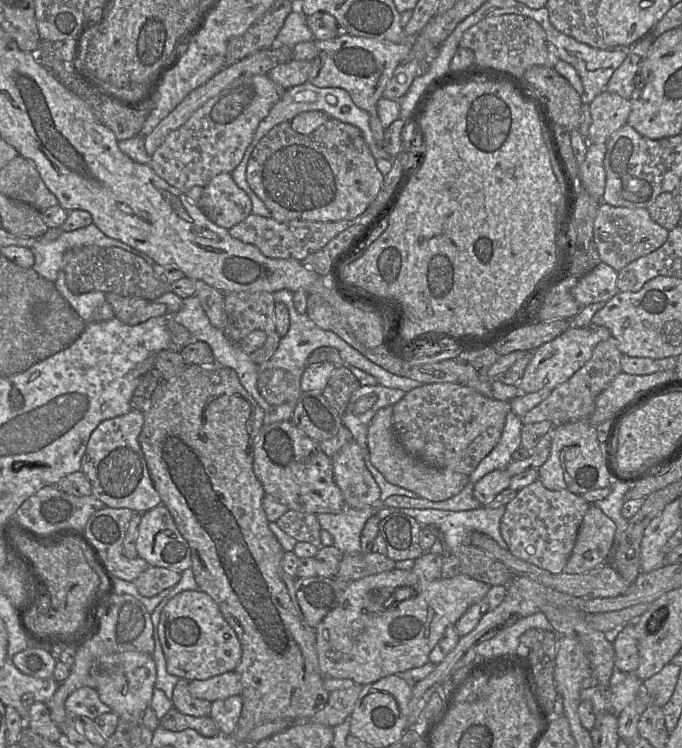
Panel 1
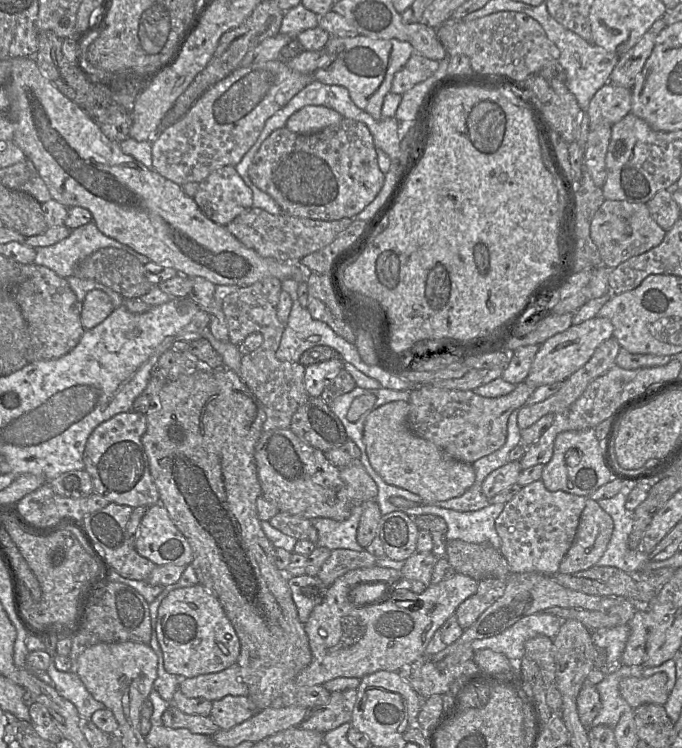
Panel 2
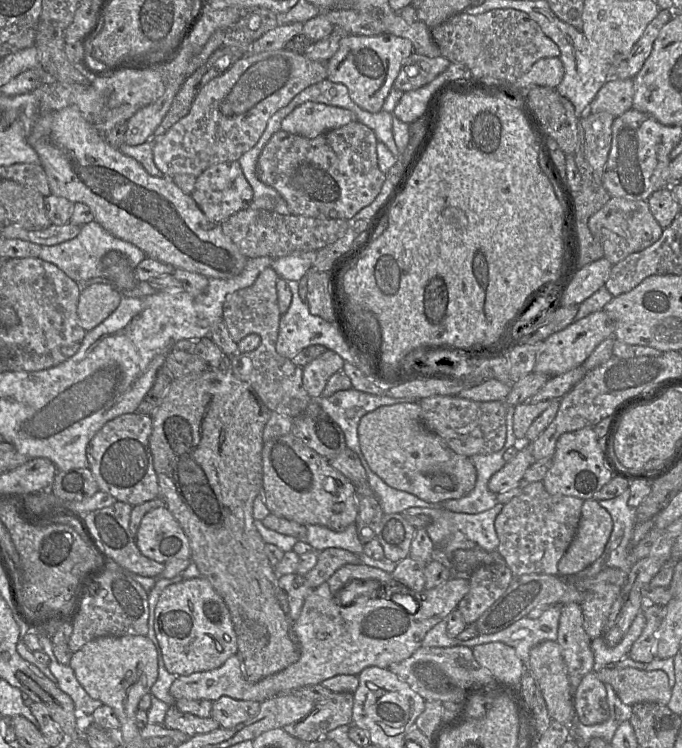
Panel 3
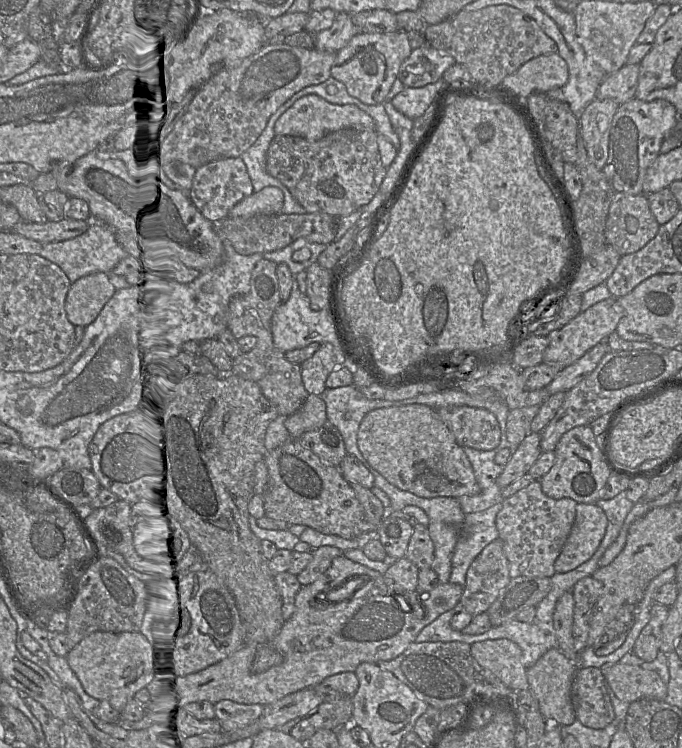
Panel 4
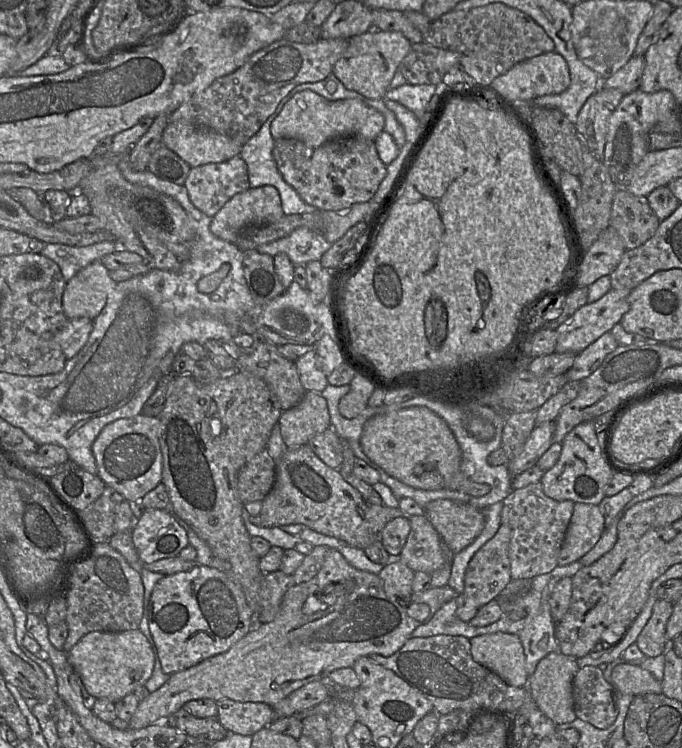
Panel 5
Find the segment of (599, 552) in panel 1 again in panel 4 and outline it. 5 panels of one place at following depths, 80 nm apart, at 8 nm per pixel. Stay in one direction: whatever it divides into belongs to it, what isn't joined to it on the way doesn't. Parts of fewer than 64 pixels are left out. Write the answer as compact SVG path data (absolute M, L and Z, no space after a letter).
M577 503L572 529L554 564L556 573L569 572L588 561L604 538L607 525L602 508L595 503Z

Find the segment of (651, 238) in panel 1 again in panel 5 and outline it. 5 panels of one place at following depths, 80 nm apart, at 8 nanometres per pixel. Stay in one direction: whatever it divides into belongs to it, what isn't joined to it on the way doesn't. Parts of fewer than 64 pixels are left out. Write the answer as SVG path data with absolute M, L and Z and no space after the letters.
M618 189L613 202L610 227L621 237L626 250L638 248L658 229L660 220L645 196L636 196L627 189Z

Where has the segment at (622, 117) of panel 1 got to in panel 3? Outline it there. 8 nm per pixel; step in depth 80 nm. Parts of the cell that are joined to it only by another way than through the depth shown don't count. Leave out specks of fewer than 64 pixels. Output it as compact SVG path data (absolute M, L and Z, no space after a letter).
M611 77L588 106L587 113L608 112L617 118L633 108L634 79Z

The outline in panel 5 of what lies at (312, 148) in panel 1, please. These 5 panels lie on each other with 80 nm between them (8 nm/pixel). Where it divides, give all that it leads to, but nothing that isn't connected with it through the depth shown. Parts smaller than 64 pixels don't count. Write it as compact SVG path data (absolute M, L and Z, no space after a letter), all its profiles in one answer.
M341 137L316 148L308 147L297 139L279 138L274 140L272 155L285 182L304 202L322 211L341 211L356 203L370 201L387 175L387 165L381 161L375 142L362 137Z

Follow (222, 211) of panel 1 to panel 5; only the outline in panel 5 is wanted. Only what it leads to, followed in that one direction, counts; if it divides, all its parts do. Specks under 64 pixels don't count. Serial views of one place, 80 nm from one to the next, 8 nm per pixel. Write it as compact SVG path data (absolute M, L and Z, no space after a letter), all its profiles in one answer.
M238 155L225 162L193 167L190 169L184 185L191 203L212 218L234 195L250 188L247 165Z

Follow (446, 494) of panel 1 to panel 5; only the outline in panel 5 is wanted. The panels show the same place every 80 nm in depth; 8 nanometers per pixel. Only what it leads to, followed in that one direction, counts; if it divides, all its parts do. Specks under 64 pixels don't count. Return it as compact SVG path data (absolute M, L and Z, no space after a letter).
M413 406L385 415L372 415L360 438L363 452L388 475L421 490L448 489L473 497L491 491L488 484L473 482L460 468L461 450L447 423L426 407Z

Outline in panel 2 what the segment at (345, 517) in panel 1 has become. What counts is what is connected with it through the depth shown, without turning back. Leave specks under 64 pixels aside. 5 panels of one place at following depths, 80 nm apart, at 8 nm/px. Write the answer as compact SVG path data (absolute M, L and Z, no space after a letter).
M353 504L350 516L344 521L329 518L310 519L318 534L317 547L329 550L349 549L362 552L364 549L357 542L357 529L362 515L361 504Z

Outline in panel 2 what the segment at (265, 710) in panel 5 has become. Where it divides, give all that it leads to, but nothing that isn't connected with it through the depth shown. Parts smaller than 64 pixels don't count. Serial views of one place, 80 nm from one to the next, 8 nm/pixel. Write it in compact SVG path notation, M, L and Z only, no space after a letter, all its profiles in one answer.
M226 696L212 702L210 717L220 730L230 730L255 713L256 708L247 696Z

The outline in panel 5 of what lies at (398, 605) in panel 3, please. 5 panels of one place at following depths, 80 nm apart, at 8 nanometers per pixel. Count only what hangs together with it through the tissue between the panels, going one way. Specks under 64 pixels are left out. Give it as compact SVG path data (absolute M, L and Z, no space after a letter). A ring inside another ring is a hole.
M329 548L318 574L307 582L294 585L285 593L274 620L253 626L228 651L170 675L159 689L139 702L137 710L128 722L128 728L138 730L163 722L191 700L230 699L239 702L261 702L274 707L292 692L312 681L327 683L328 675L334 670L353 668L355 661L360 657L372 654L392 656L412 637L417 627L426 624L444 604L457 596L449 585L418 593L412 592L405 597L388 596L378 575L354 568L337 549ZM310 596L319 596L322 604L320 612L307 615L303 612L303 605Z

